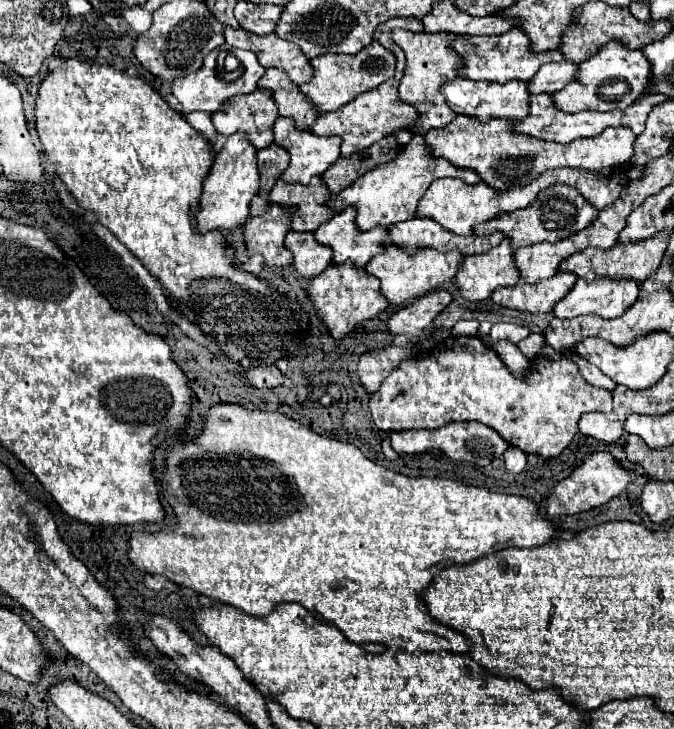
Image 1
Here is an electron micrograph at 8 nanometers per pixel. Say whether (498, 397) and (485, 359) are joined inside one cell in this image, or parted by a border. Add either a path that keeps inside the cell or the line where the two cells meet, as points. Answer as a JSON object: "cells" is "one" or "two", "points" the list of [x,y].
{"cells":"one","points":[[481,380]]}

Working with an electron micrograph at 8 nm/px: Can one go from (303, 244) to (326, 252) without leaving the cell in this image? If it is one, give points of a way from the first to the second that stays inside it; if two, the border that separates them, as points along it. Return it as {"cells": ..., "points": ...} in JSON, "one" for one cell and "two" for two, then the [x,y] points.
{"cells":"one","points":[[313,254]]}

